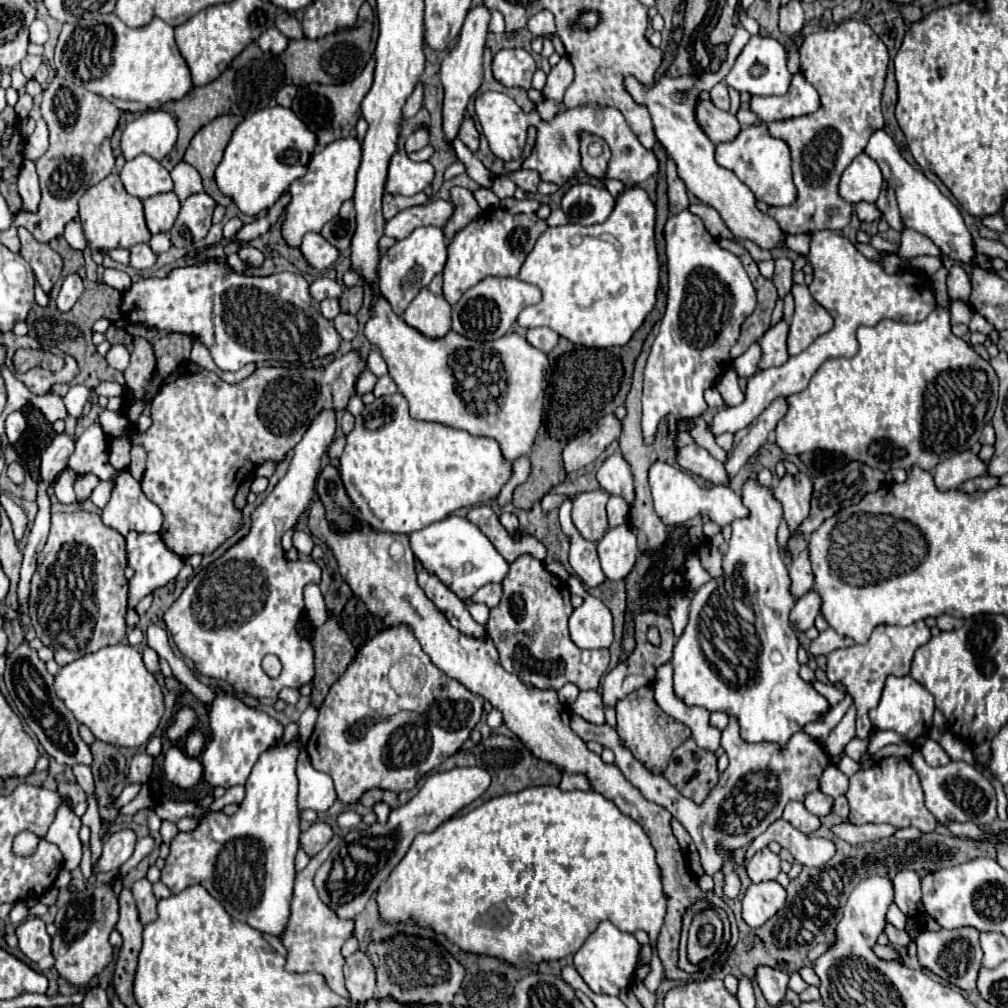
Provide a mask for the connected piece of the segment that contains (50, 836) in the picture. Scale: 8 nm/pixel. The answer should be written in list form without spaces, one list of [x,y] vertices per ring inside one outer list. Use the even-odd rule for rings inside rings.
[[[60,806],[46,834],[46,840],[56,844],[60,852],[64,854],[64,868],[70,872],[78,868],[80,858],[82,858],[82,842],[78,838],[80,826],[82,826],[80,818],[68,806]]]

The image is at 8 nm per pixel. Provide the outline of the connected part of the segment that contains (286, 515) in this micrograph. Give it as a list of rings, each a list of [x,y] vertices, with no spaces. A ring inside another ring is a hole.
[[[336,410],[318,412],[318,416],[312,420],[308,430],[304,432],[302,440],[296,444],[286,476],[274,486],[274,490],[264,498],[264,502],[256,506],[256,510],[252,512],[248,534],[242,540],[238,540],[234,546],[230,546],[218,560],[214,560],[210,566],[198,572],[188,582],[180,598],[164,614],[164,622],[178,650],[194,662],[196,670],[202,676],[228,682],[234,688],[234,694],[242,692],[252,698],[276,698],[282,688],[286,686],[302,688],[314,678],[314,648],[312,648],[310,638],[298,632],[296,624],[304,618],[304,612],[306,612],[304,594],[302,594],[304,586],[320,584],[322,570],[313,560],[290,562],[286,558],[280,538],[286,530],[296,526],[298,518],[308,508],[314,496],[314,482],[320,472],[320,458],[326,452],[326,448],[332,444],[334,432],[336,432]],[[266,654],[276,654],[280,658],[282,672],[278,678],[270,678],[262,670],[262,658]]]

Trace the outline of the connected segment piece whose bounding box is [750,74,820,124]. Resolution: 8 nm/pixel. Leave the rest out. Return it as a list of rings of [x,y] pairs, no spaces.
[[[802,74],[792,78],[792,84],[784,96],[752,96],[750,108],[760,116],[762,122],[788,120],[806,114],[814,114],[820,106],[820,96]]]

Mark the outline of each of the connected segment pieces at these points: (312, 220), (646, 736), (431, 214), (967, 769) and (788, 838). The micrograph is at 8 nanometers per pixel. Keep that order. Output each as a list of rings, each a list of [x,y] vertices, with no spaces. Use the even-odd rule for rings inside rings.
[[[354,136],[340,138],[310,158],[306,174],[296,182],[292,182],[288,188],[292,200],[290,206],[286,206],[286,220],[282,226],[282,234],[290,246],[300,246],[306,232],[320,232],[322,226],[338,214],[342,202],[352,198],[360,158],[362,158],[362,146]]]
[[[644,686],[632,690],[626,698],[616,702],[616,716],[618,716],[618,734],[622,742],[632,750],[632,754],[644,762],[654,774],[662,774],[662,766],[666,766],[666,758],[670,758],[672,750],[678,748],[684,738],[690,736],[690,728],[682,722],[670,718],[660,710],[654,700],[654,688]]]
[[[432,200],[422,206],[412,206],[402,212],[398,212],[394,218],[386,222],[386,236],[392,236],[396,240],[402,240],[412,234],[412,230],[420,226],[446,226],[446,218],[454,212],[454,206],[446,200]]]
[[[914,750],[910,756],[912,768],[916,768],[924,796],[926,796],[926,808],[936,816],[940,824],[948,820],[958,820],[958,822],[974,822],[976,826],[984,826],[996,820],[996,794],[994,786],[984,778],[982,772],[978,772],[974,766],[966,762],[950,762],[946,766],[928,766],[926,760],[922,758],[920,750]]]
[[[776,820],[774,824],[768,826],[764,834],[760,834],[752,846],[748,848],[748,858],[756,854],[758,850],[766,848],[770,842],[778,842],[782,848],[786,848],[796,862],[802,866],[822,866],[826,864],[834,852],[836,846],[826,840],[826,838],[816,838],[816,836],[806,836],[800,830],[796,830],[790,822],[786,820]]]

